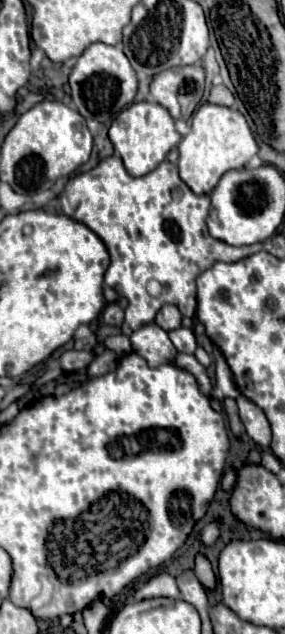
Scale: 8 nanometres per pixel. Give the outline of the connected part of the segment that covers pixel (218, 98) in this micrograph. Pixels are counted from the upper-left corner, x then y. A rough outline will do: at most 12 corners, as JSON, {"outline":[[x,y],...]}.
{"outline":[[224,85],[212,87],[208,103],[232,107],[234,95]]}

